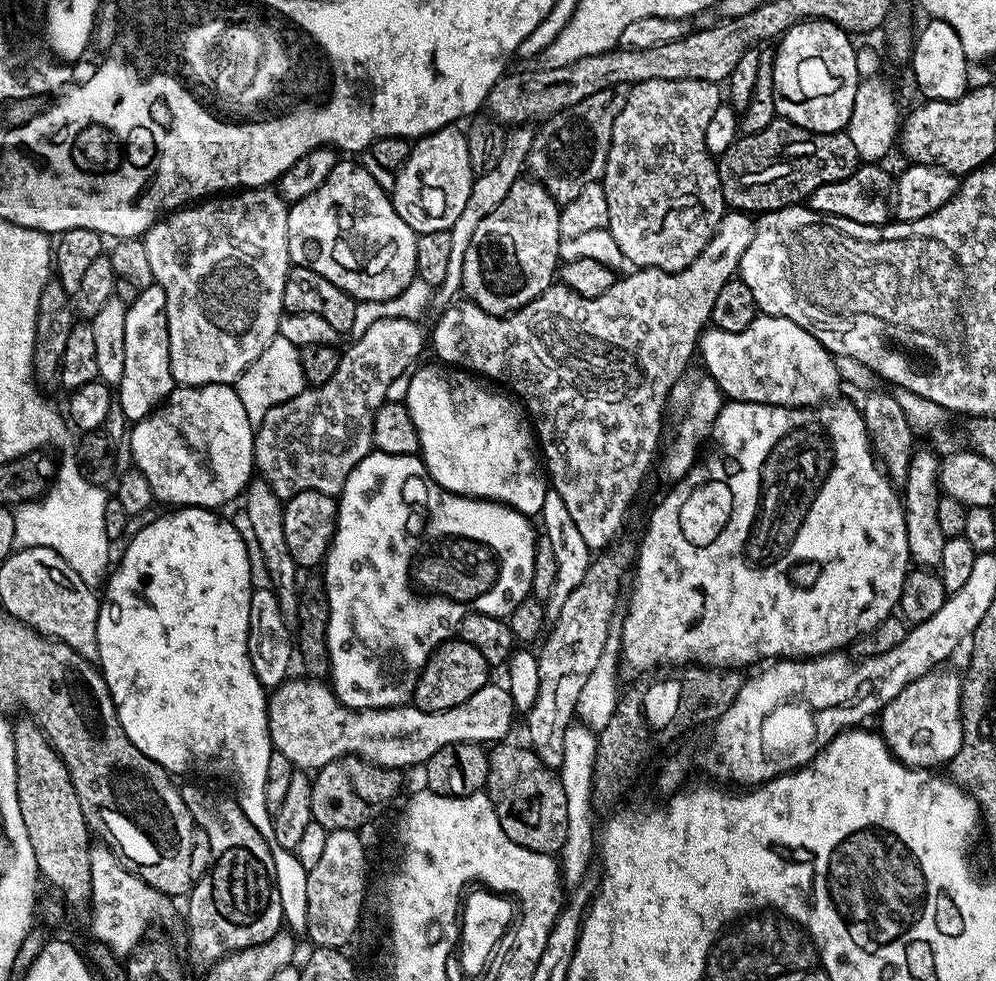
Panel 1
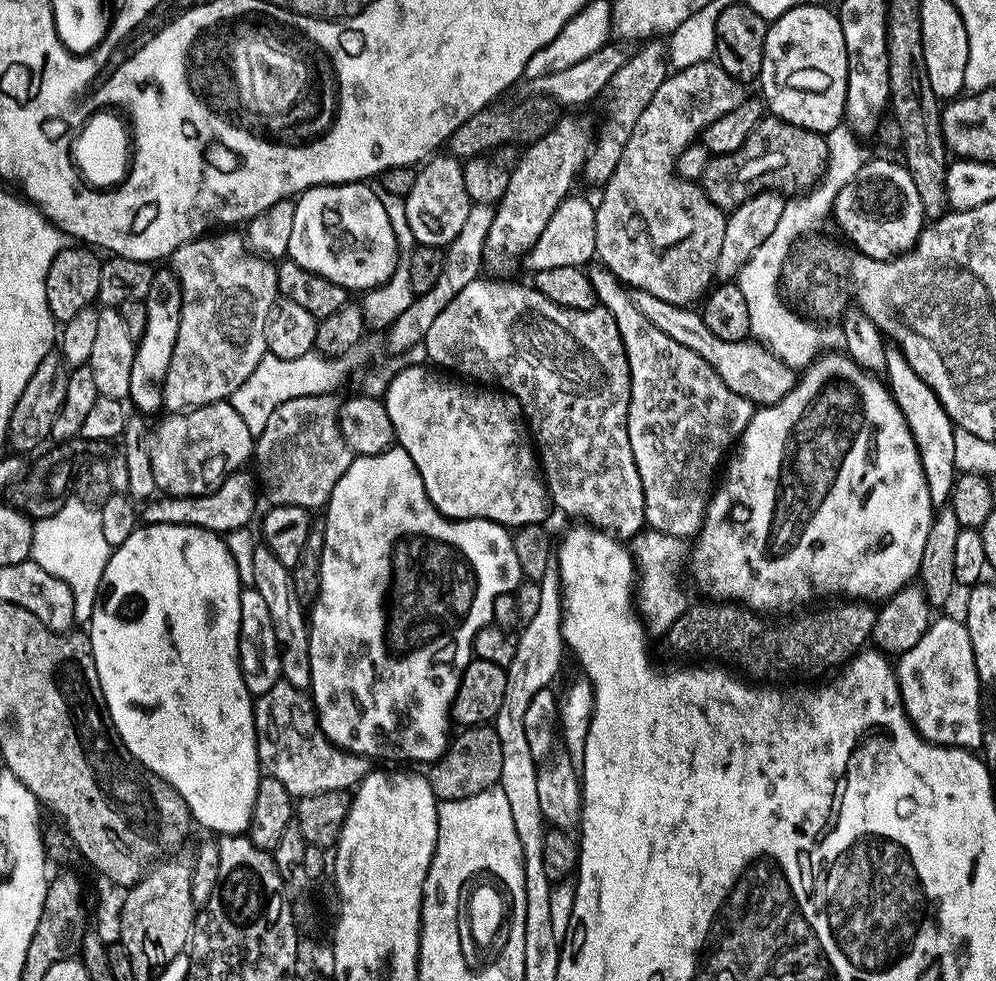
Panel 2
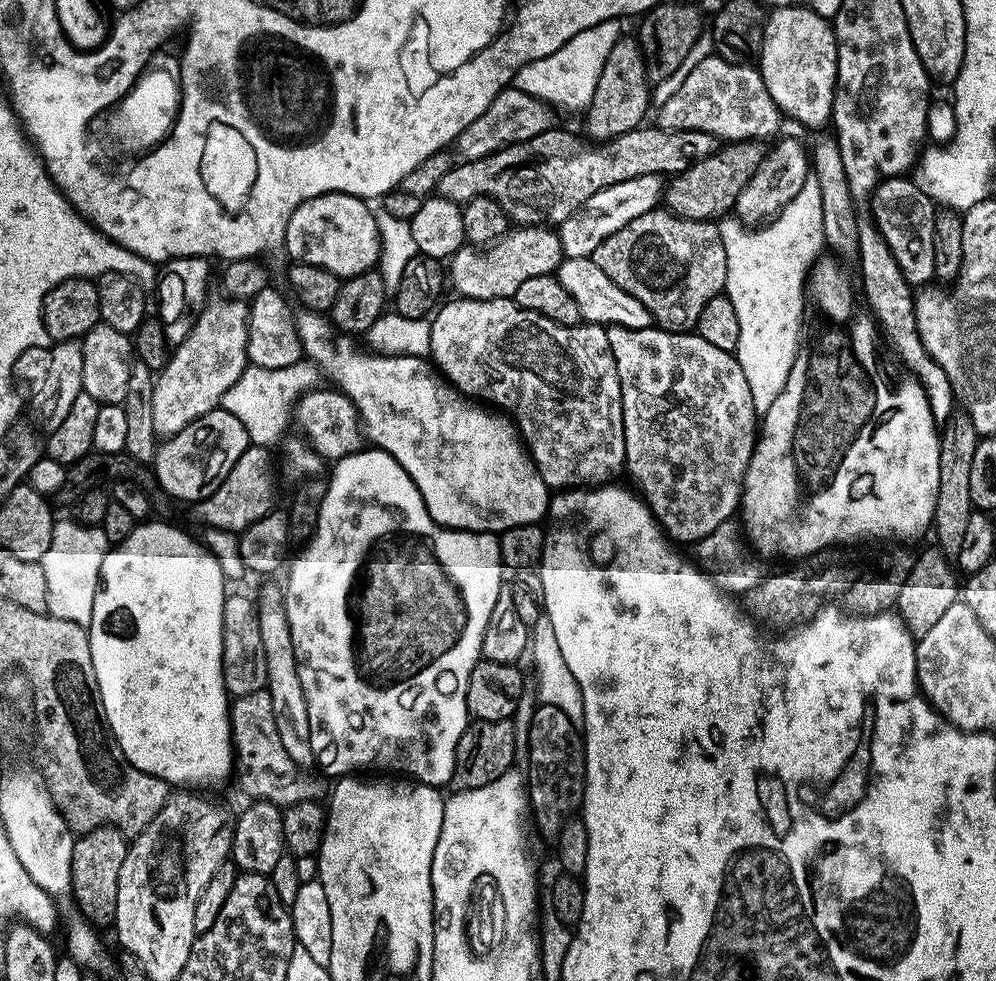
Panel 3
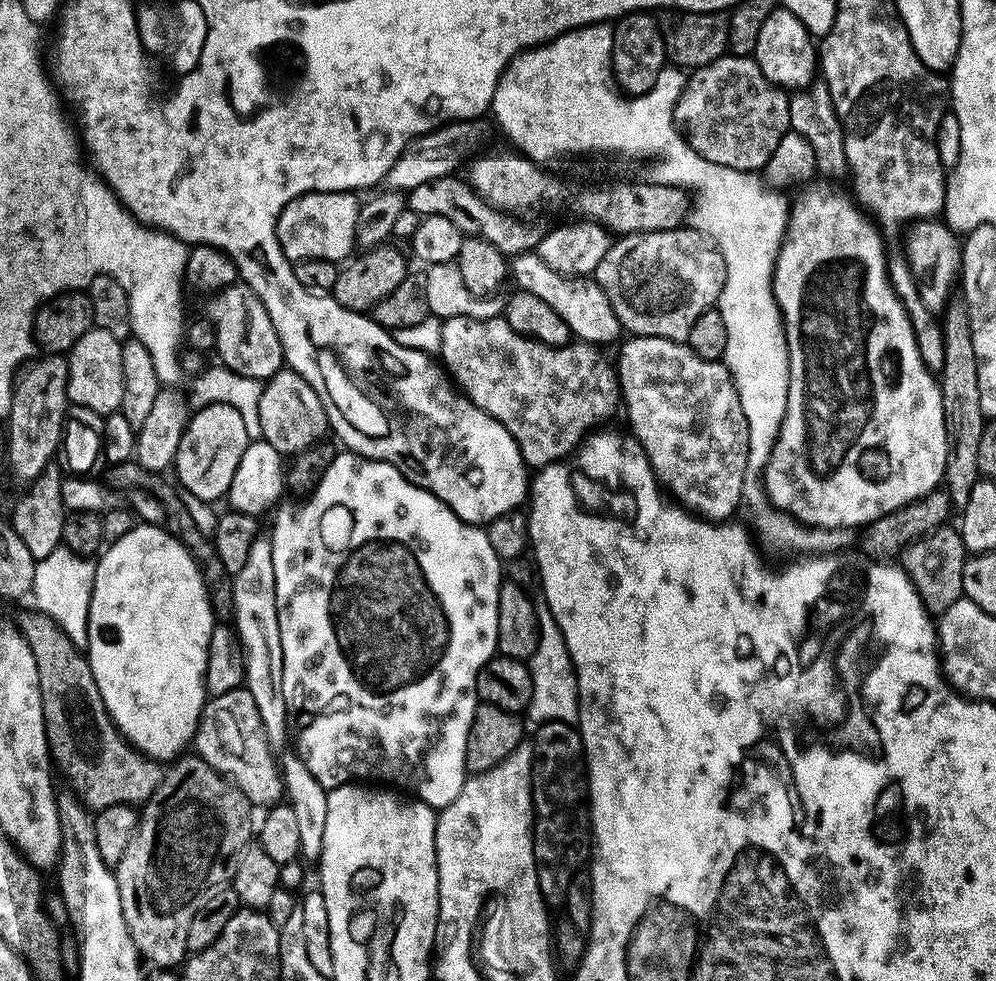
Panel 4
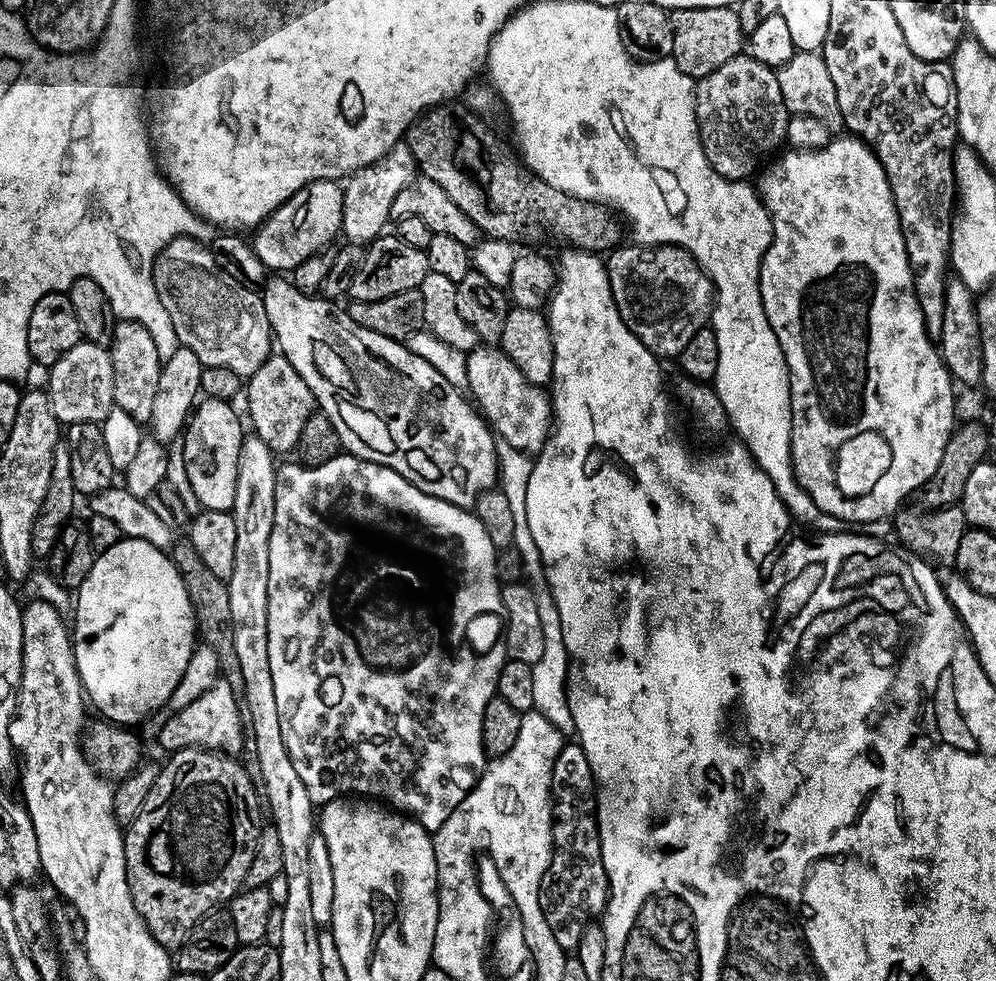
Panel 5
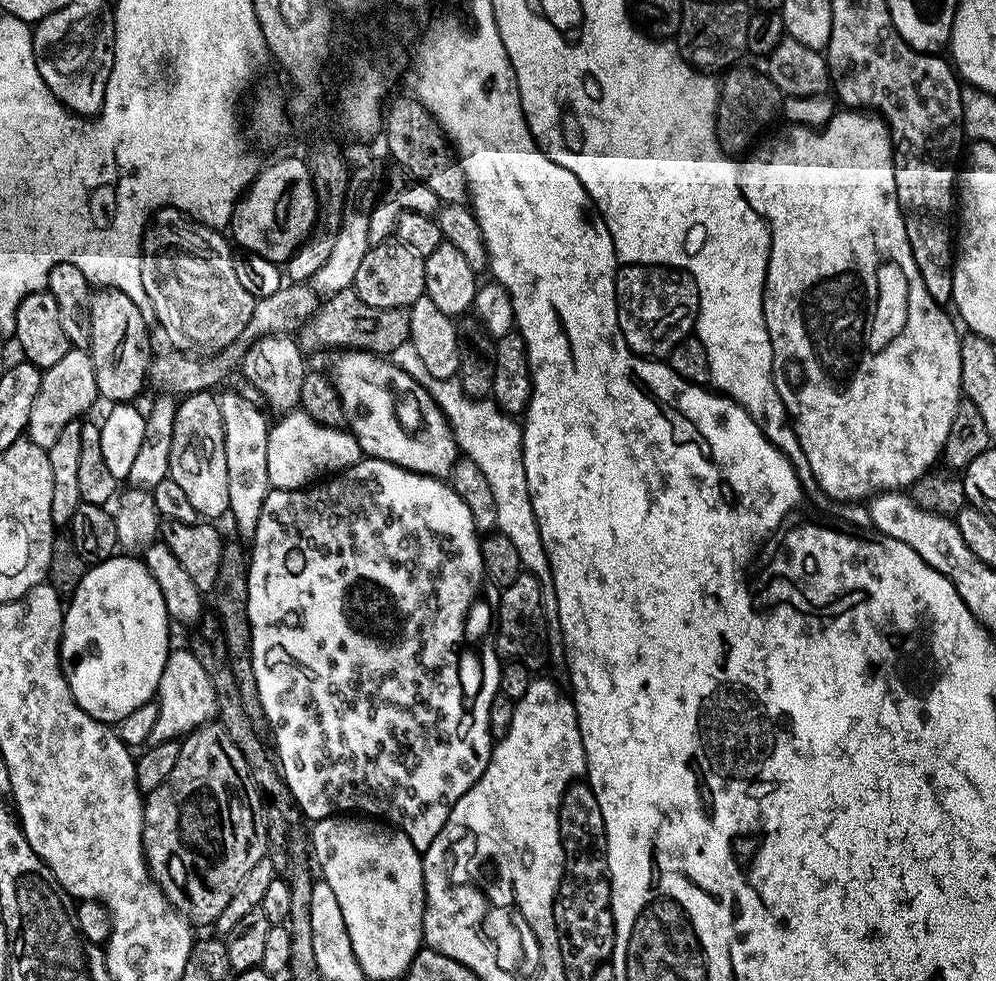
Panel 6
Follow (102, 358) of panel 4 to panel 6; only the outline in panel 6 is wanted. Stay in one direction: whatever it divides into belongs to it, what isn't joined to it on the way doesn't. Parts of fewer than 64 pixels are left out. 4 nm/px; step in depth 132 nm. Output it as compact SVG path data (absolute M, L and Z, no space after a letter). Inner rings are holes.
M69 347L68 353L54 362L54 366L43 369L38 395L34 398L34 406L30 406L27 439L33 440L39 448L45 450L54 446L63 428L72 420L80 420L83 412L91 410L95 400L98 400L98 393L92 353L82 348Z

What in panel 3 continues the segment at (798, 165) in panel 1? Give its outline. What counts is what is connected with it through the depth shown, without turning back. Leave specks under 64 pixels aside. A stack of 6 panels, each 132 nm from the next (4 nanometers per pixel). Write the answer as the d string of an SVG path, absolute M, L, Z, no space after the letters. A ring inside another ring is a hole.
M756 140L728 142L717 147L710 158L702 158L685 172L678 172L667 181L662 204L667 211L679 216L681 220L719 221L727 217L736 207L736 199L741 190L754 178L758 166L763 162L766 148Z

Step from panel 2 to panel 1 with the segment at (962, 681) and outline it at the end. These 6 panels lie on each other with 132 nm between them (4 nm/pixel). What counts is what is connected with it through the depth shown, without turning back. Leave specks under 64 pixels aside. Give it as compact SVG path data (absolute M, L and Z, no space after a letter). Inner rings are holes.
M933 670L922 678L910 682L898 698L894 698L879 713L878 731L888 744L888 749L907 768L939 769L952 763L954 754L964 741L964 719L960 717L959 675L945 670Z

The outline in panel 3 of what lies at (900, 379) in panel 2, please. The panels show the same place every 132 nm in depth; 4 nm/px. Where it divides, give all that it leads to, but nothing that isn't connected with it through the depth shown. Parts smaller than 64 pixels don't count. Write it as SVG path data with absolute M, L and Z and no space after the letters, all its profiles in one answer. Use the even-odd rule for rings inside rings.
M868 210L857 211L858 218L858 261L860 260L860 284L864 287L864 300L873 312L879 331L888 339L888 344L900 355L899 363L922 385L928 395L928 405L937 422L949 420L954 411L952 383L946 378L946 370L926 354L926 346L922 346L922 338L918 338L918 322L916 321L916 301L913 285L902 274L894 254L882 238L882 234L872 221L872 213Z

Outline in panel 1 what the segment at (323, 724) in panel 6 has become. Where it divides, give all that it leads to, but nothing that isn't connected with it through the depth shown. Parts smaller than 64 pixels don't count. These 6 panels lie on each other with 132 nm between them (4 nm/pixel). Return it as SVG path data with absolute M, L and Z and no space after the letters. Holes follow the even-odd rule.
M371 451L346 478L344 488L336 505L336 533L332 545L322 565L322 575L326 594L330 602L330 622L328 623L328 670L330 687L334 695L348 708L365 710L368 708L399 708L413 699L420 669L432 657L435 648L445 644L457 635L462 618L468 612L481 612L491 616L507 618L532 591L534 578L534 558L538 532L532 529L533 521L518 510L506 507L493 500L475 500L473 496L459 496L439 488L428 474L419 455L395 456L385 452Z

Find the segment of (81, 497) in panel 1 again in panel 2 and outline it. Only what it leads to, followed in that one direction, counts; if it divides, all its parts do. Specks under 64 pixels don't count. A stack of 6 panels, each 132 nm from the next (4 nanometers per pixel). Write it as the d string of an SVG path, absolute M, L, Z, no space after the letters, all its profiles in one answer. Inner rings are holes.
M69 498L50 518L42 518L32 525L31 560L42 570L54 574L54 578L62 578L72 588L74 594L73 617L77 621L91 621L94 602L98 594L98 586L102 582L102 574L106 570L106 562L112 554L112 548L102 535L102 518L99 507L84 504L81 500Z

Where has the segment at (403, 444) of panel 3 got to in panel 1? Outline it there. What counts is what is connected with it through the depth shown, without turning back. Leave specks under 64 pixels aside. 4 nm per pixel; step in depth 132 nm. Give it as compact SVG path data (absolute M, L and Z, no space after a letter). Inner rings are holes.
M439 362L431 363L421 363L407 377L408 389L402 397L402 403L407 408L414 422L414 430L418 434L418 455L428 469L429 476L439 488L445 488L447 492L459 496L473 496L475 500L493 500L518 510L526 517L539 517L550 488L546 483L541 457L538 455L538 441L533 425L529 417L522 414L521 405L507 391L493 386L487 379L471 371L445 366Z

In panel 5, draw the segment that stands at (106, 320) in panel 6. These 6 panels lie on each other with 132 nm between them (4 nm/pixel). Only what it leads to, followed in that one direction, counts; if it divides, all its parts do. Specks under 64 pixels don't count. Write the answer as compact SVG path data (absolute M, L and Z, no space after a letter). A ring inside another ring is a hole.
M133 320L119 321L112 330L110 351L114 366L115 407L130 414L130 418L137 424L147 425L153 413L162 365L158 350L154 347L154 338L150 338L150 330Z

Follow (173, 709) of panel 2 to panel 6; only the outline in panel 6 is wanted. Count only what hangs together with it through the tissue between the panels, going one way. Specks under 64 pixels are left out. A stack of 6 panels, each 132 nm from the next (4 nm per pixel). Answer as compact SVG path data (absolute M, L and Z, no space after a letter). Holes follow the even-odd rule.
M114 554L85 571L70 600L72 605L69 603L64 610L60 663L66 666L74 702L90 718L115 726L160 691L162 670L170 651L170 617L162 590L158 590L158 582L154 582L143 559Z

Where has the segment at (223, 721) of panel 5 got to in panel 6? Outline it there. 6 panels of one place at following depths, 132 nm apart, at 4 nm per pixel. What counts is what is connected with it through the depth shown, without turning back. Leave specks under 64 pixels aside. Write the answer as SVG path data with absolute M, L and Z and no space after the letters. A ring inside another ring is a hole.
M191 650L169 651L168 661L162 670L158 703L155 707L158 710L158 718L154 722L154 730L150 730L149 745L180 740L195 728L201 728L217 719L216 694L210 682L210 674L202 670L202 662L198 662Z

